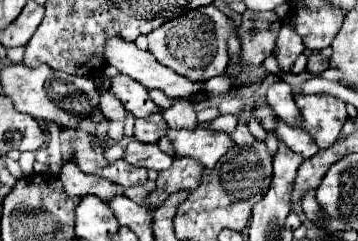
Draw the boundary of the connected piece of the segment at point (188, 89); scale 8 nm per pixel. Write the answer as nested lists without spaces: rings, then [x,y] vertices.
[[[109,39],[105,45],[105,59],[143,87],[161,89],[171,99],[193,99],[195,91],[201,91],[201,83],[191,83],[191,79],[175,75],[175,71],[157,63],[149,51],[139,51],[135,43]]]

